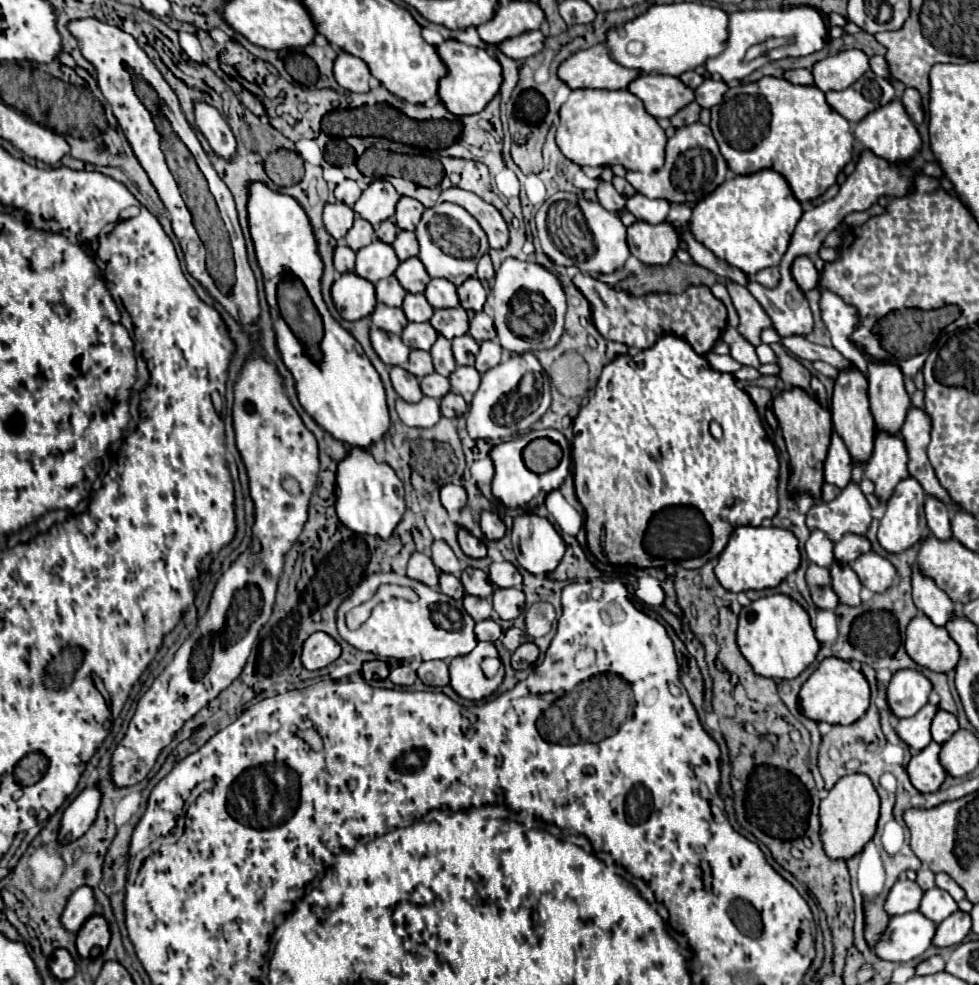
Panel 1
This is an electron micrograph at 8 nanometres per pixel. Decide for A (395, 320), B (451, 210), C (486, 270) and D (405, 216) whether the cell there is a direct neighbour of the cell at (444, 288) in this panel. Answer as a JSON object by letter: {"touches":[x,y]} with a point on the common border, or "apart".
{"A":"apart","B":{"touches":[447,280]},"C":"apart","D":"apart"}

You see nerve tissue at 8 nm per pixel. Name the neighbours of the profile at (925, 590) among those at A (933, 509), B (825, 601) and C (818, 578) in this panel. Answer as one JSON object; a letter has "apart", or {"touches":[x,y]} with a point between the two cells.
{"A":"apart","B":"apart","C":"apart"}

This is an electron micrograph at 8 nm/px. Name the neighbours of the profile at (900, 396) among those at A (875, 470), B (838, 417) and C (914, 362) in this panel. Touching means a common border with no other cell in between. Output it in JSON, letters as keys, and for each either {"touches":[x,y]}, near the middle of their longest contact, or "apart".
{"A":{"touches":[888,432]},"B":{"touches":[869,405]},"C":{"touches":[900,369]}}

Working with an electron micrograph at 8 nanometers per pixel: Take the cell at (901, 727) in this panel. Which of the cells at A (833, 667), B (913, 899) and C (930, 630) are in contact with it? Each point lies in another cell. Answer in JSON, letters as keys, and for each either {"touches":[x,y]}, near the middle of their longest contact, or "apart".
{"A":"apart","B":"apart","C":"apart"}

